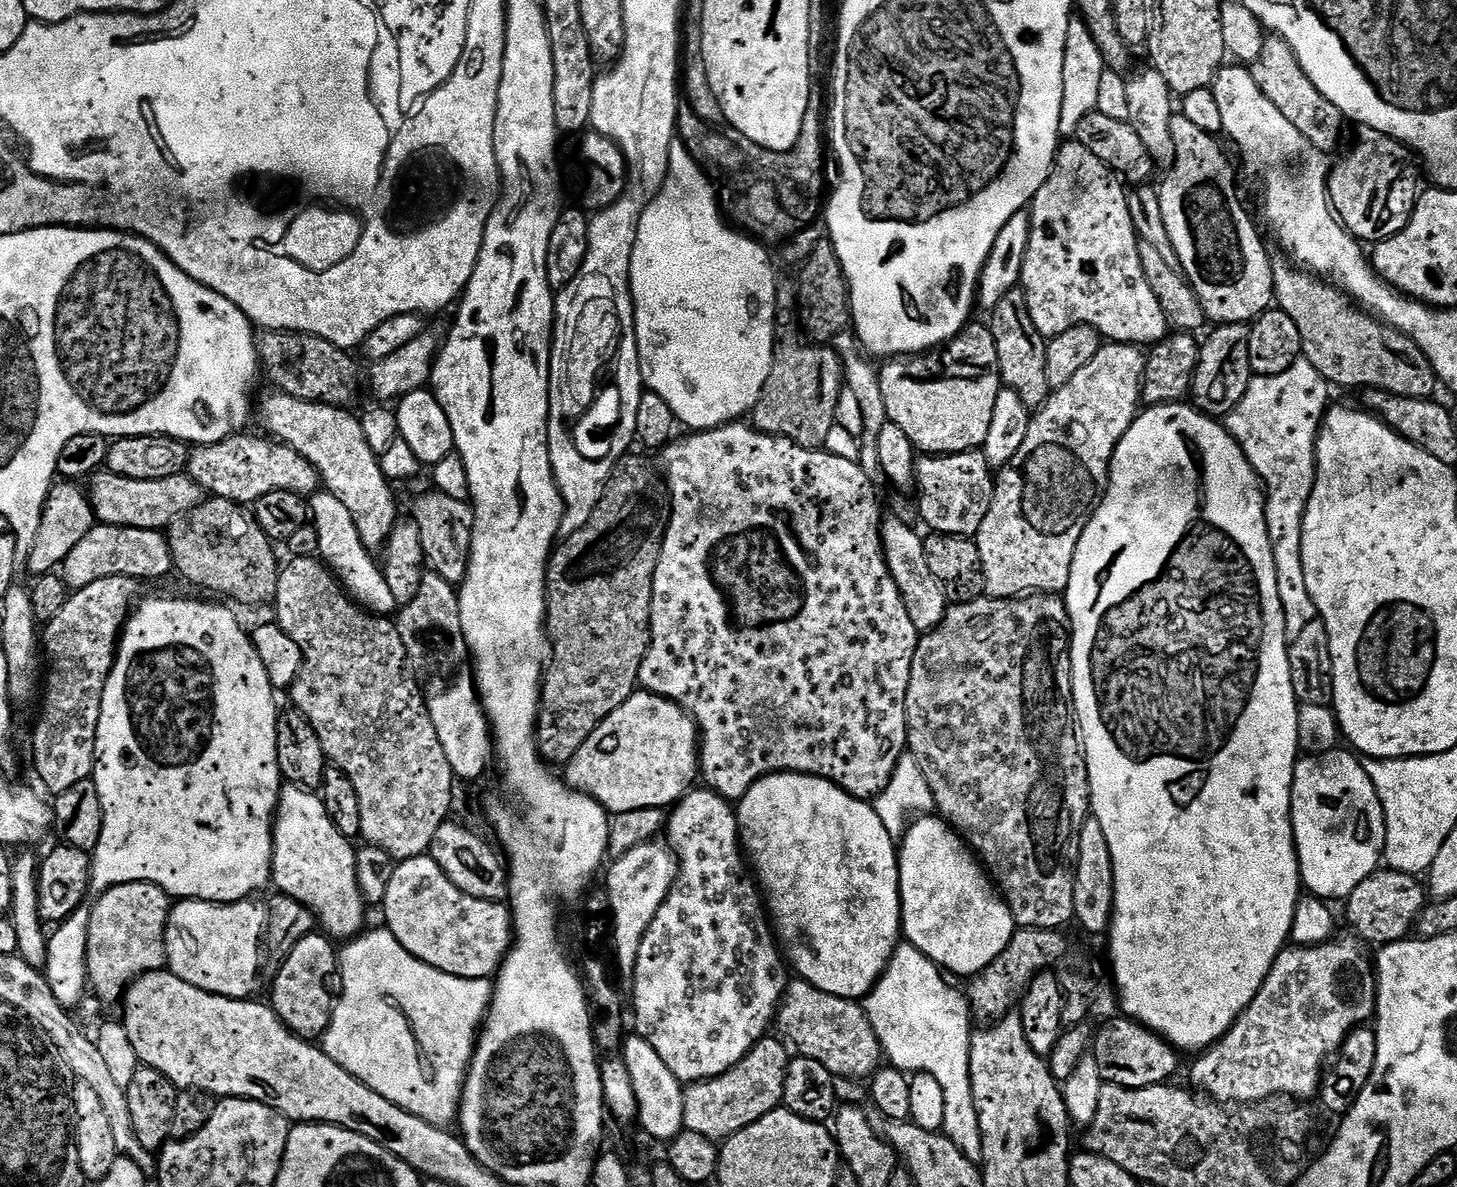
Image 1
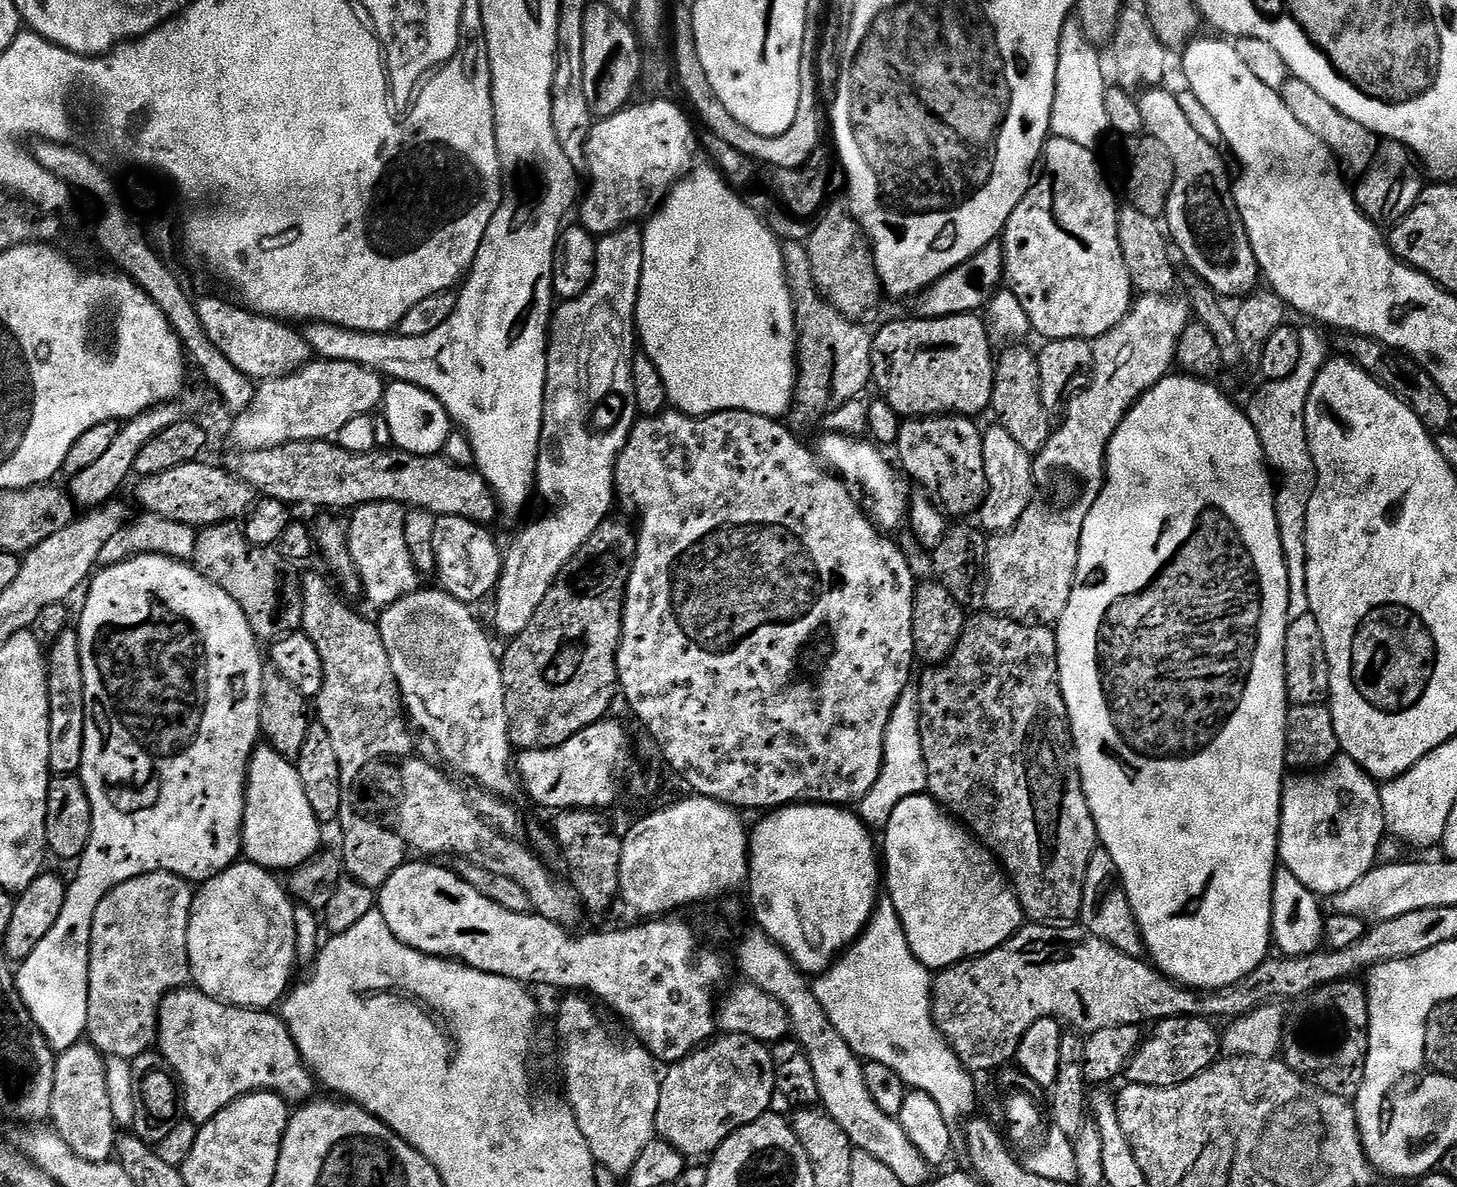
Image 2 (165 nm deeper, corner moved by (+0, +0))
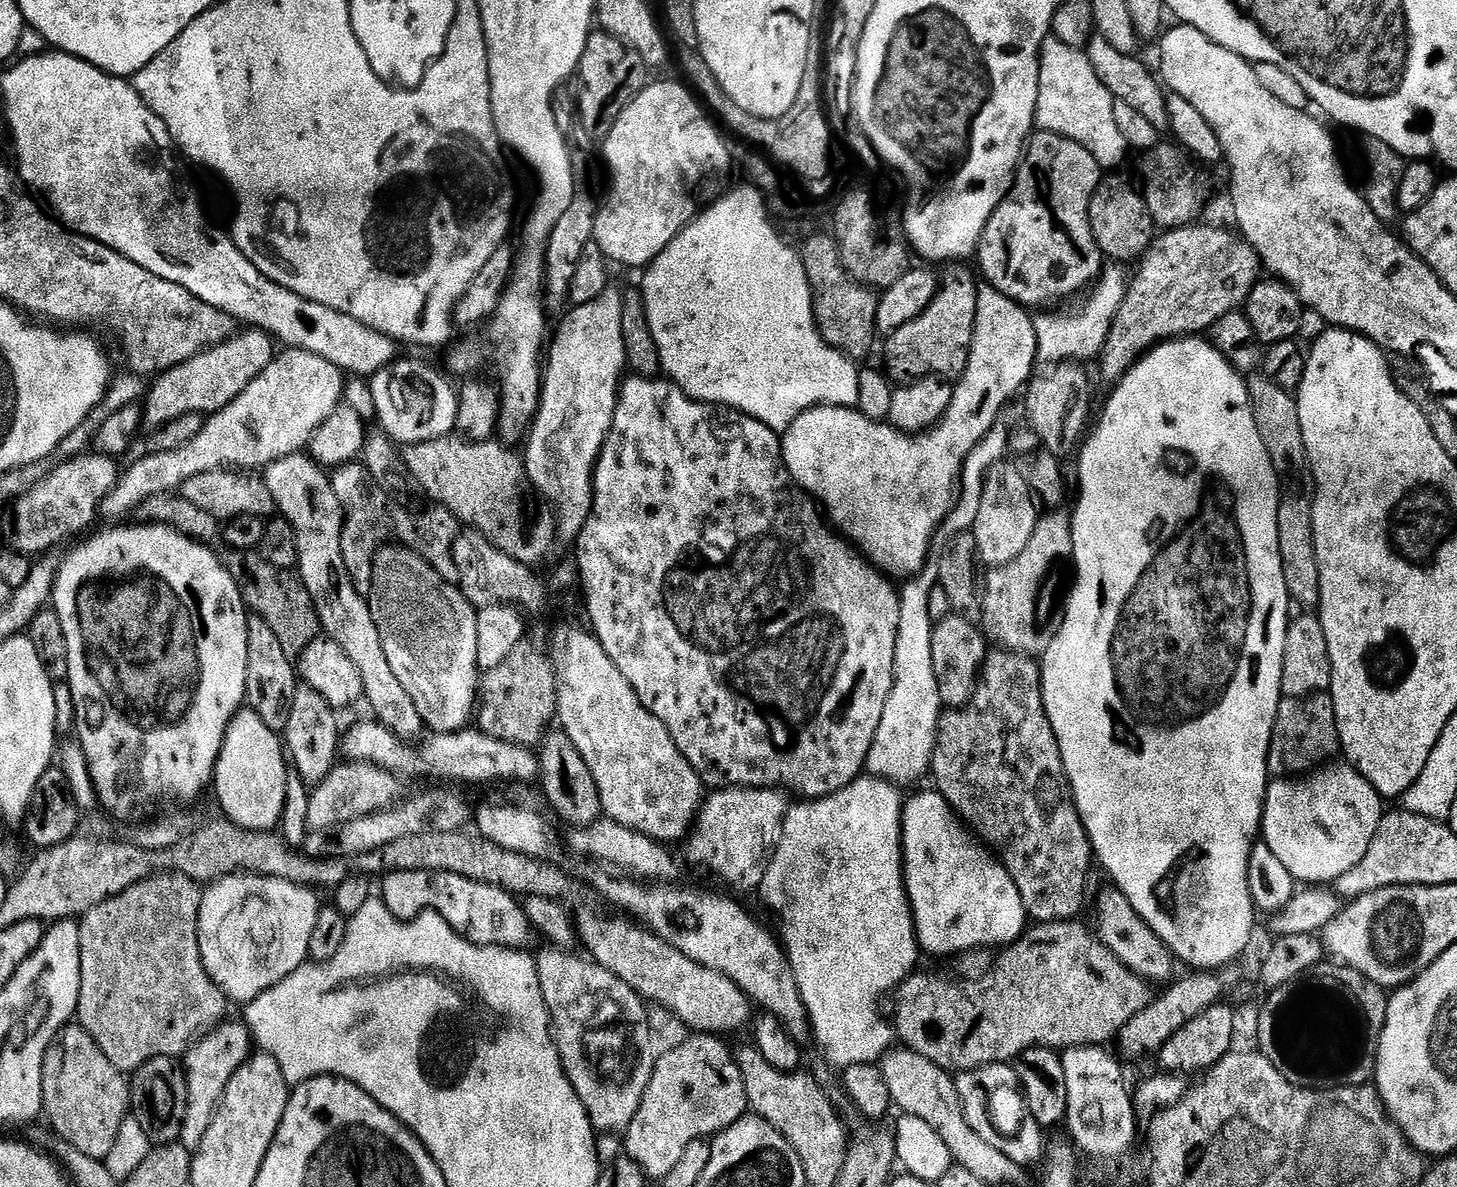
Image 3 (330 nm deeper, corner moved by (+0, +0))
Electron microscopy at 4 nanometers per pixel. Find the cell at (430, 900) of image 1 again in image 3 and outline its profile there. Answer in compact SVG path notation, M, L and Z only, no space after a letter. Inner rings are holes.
M389 872L383 877L384 904L397 920L412 920L418 914L434 911L442 914L458 935L478 946L491 948L527 949L528 939L534 929L528 923L521 901L506 890L486 886L482 882L470 882L470 878L458 878L458 874L441 872Z

